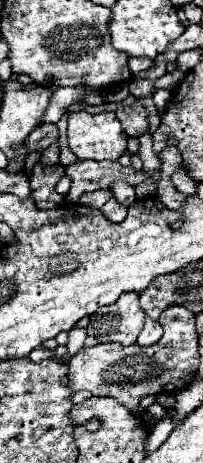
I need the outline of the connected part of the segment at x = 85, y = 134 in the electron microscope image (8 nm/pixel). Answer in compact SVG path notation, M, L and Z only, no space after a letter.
M74 111L68 117L68 145L78 159L94 159L94 161L118 161L122 153L126 153L128 135L122 129L120 121L114 113L88 113L88 111Z

